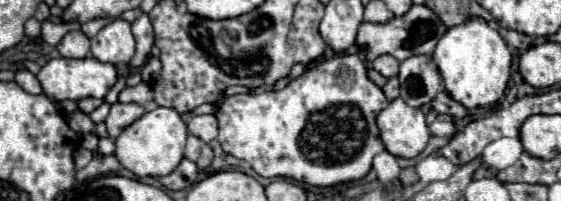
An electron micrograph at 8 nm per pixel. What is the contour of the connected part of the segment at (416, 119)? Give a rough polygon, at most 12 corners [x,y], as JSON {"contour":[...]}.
{"contour":[[392,100],[376,122],[386,150],[418,156],[431,137],[424,112]]}

